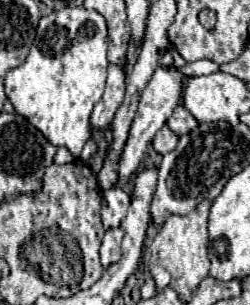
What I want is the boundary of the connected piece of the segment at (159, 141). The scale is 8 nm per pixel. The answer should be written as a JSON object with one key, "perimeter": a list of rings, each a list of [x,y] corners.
{"perimeter":[[[162,127],[162,129],[156,133],[156,137],[154,137],[154,141],[152,141],[152,147],[154,147],[160,155],[164,155],[164,153],[172,151],[172,149],[176,147],[176,143],[178,143],[178,135],[174,135],[168,127]]]}

